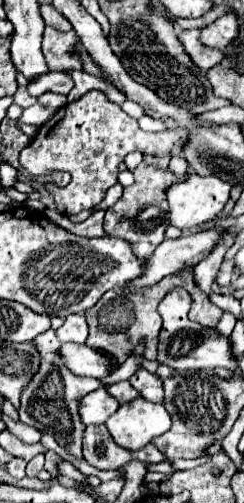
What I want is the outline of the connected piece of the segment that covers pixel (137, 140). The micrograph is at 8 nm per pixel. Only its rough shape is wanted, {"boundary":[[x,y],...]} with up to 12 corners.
{"boundary":[[105,92],[63,106],[21,166],[65,170],[61,214],[93,210],[129,152],[167,156],[187,128],[145,132]]}

